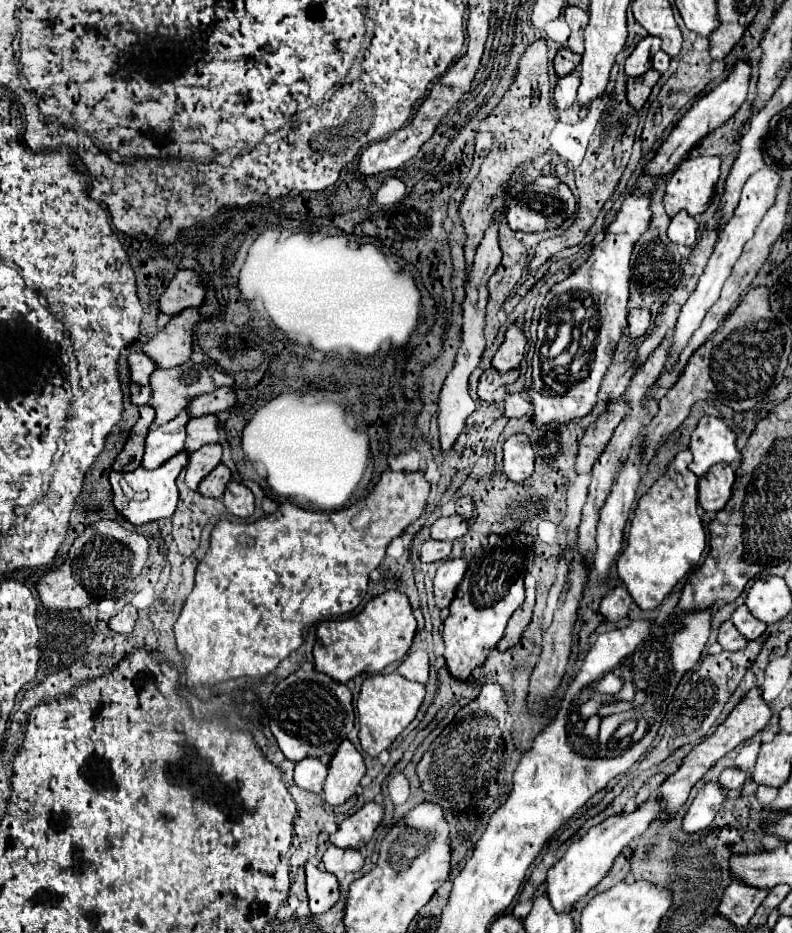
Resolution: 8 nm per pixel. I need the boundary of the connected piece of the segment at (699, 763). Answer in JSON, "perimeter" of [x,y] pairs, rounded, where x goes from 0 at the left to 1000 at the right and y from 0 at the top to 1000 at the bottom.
{"perimeter":[[[948,737],[948,740],[943,742],[943,746],[926,759],[926,763],[918,767],[918,772],[905,780],[905,785],[898,787],[898,789],[895,789],[890,795],[885,795],[883,800],[878,800],[878,802],[870,806],[870,810],[865,812],[862,821],[860,821],[852,830],[847,830],[847,832],[832,842],[832,855],[835,855],[837,864],[840,864],[840,870],[842,870],[842,872],[855,870],[855,868],[865,862],[865,857],[867,857],[872,845],[878,842],[878,838],[883,838],[883,836],[888,834],[888,830],[890,830],[908,812],[913,812],[918,806],[923,806],[923,804],[931,802],[933,797],[938,797],[941,793],[946,793],[946,791],[951,791],[956,785],[961,785],[961,782],[968,778],[971,772],[973,772],[973,757],[963,750],[961,737]]]}

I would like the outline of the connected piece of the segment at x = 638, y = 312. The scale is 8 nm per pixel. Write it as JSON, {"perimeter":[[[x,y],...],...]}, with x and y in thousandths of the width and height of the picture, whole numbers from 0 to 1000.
{"perimeter":[[[799,330],[799,332],[794,332],[792,345],[794,345],[794,360],[797,362],[809,362],[809,360],[814,360],[814,356],[822,347],[822,337],[817,332]]]}

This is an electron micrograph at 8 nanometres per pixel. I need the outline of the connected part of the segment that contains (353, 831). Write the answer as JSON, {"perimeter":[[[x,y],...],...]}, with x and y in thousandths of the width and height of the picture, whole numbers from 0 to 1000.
{"perimeter":[[[463,860],[456,868],[436,877],[428,890],[415,896],[418,905],[428,909],[448,909],[448,911],[463,907],[463,902],[471,898],[471,892],[481,883],[484,872],[486,868],[481,862]]]}

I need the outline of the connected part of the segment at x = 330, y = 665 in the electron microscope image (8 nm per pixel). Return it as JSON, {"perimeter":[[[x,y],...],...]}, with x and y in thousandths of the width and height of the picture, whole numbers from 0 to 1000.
{"perimeter":[[[489,632],[476,641],[468,641],[451,662],[410,665],[400,673],[400,688],[395,695],[398,718],[418,725],[426,731],[441,731],[453,722],[481,720],[494,710],[509,707],[524,684],[527,667],[519,656],[519,647],[511,637]]]}

